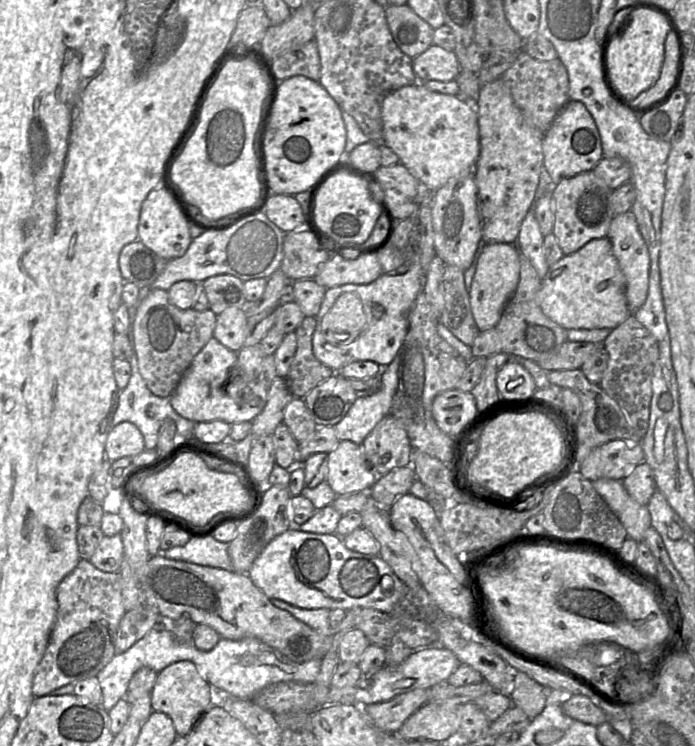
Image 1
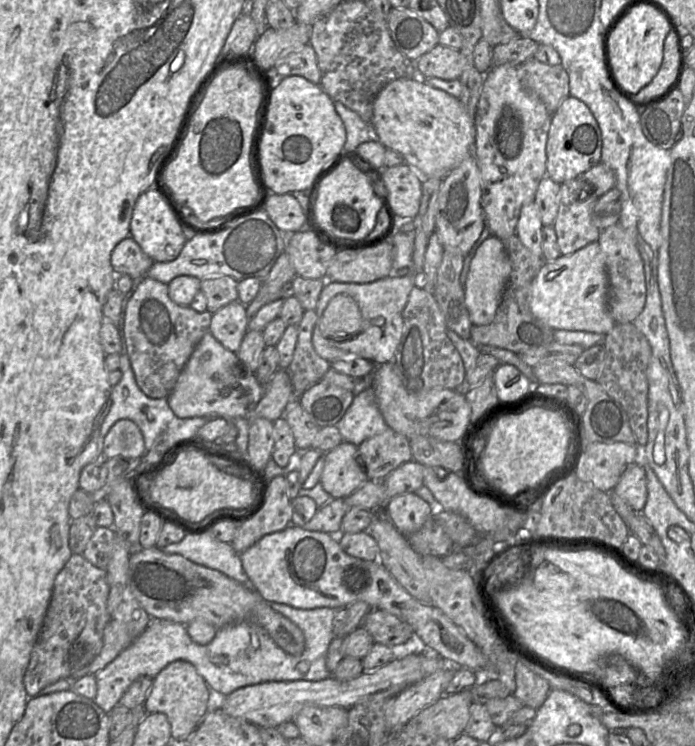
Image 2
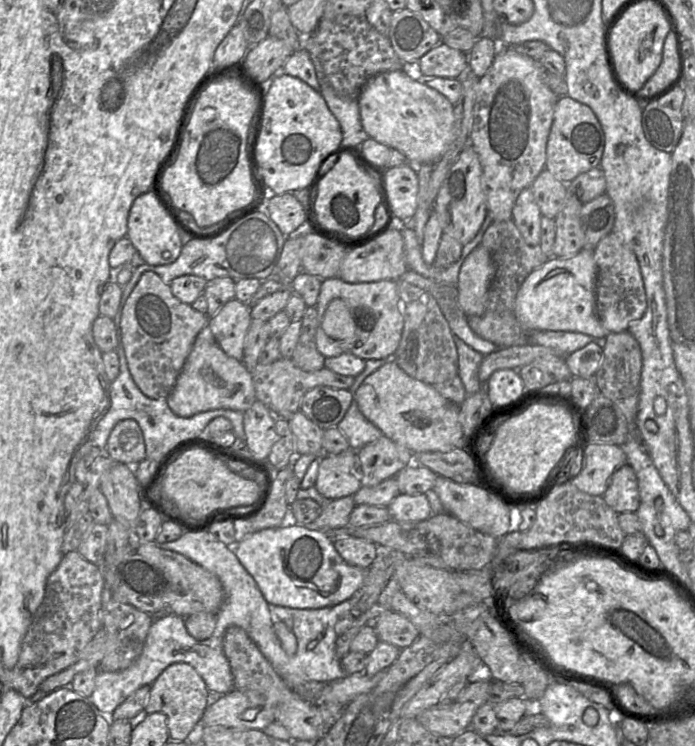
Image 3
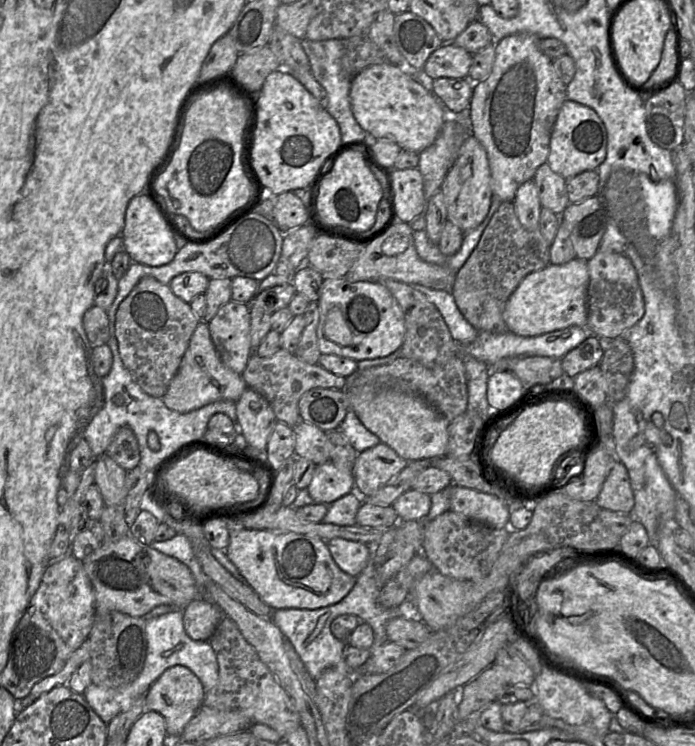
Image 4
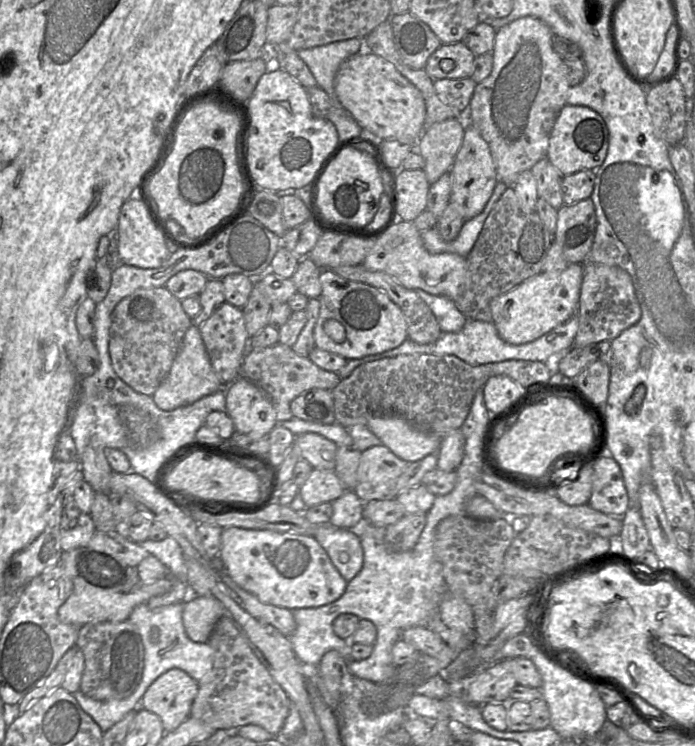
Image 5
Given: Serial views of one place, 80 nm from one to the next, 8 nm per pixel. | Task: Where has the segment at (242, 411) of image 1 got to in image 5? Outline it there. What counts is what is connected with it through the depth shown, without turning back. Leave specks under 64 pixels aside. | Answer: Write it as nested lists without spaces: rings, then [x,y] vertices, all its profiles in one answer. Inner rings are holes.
[[[192,325],[184,336],[171,370],[154,393],[153,399],[160,409],[170,411],[190,405],[204,396],[227,387],[223,386],[212,367],[199,327]]]

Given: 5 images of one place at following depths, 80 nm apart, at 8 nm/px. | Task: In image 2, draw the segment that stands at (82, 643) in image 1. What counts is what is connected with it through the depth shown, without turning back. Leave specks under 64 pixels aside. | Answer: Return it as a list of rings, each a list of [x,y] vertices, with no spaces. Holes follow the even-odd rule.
[[[72,553],[55,577],[50,603],[23,677],[23,684],[29,698],[36,697],[48,685],[70,678],[74,673],[88,666],[100,653],[105,626],[111,621],[107,610],[108,595],[106,571],[94,566],[81,554]]]

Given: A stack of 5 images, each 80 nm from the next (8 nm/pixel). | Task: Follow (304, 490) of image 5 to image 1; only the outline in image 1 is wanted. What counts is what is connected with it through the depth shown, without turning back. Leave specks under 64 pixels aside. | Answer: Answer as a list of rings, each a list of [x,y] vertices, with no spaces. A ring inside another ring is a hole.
[[[348,440],[339,441],[328,453],[326,481],[337,496],[369,491],[377,478],[361,445]]]

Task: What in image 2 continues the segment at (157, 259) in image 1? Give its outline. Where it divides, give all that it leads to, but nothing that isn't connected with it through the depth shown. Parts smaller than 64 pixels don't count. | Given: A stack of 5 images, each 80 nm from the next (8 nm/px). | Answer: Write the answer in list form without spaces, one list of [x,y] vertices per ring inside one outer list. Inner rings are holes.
[[[131,237],[123,239],[115,246],[110,261],[116,275],[128,275],[132,279],[143,278],[154,264]]]

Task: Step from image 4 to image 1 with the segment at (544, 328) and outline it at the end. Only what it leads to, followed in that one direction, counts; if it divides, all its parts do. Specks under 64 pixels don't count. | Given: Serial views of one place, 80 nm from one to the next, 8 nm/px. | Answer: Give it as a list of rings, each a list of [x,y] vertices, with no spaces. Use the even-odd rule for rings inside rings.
[[[607,237],[592,239],[549,267],[541,281],[538,304],[550,320],[565,329],[614,329],[631,312],[625,295],[625,277]]]

